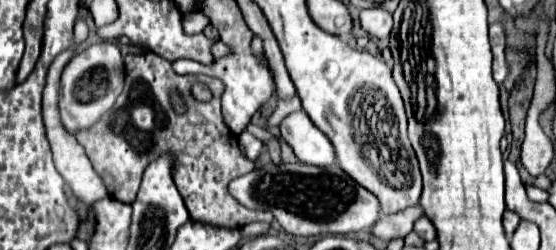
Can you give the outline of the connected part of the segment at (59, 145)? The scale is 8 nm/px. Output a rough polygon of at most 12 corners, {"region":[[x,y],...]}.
{"region":[[76,46],[48,68],[42,98],[54,164],[80,200],[108,198],[84,148],[58,116],[58,82]]}

